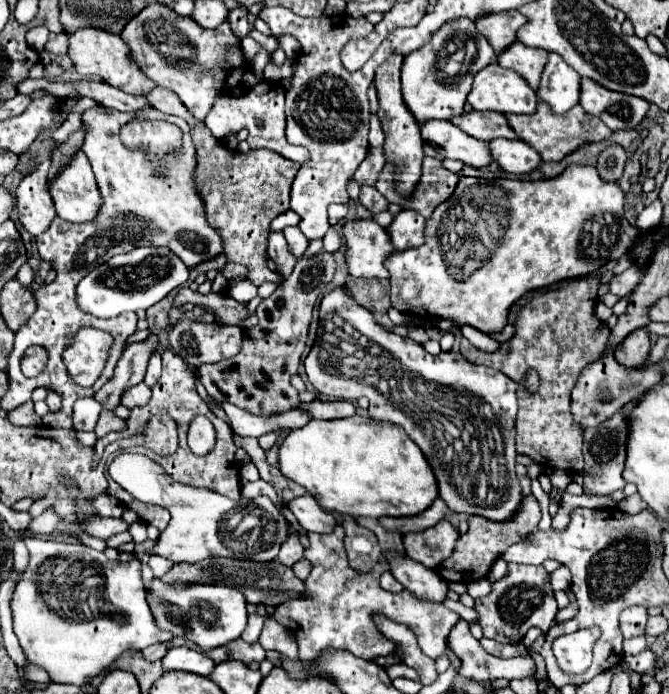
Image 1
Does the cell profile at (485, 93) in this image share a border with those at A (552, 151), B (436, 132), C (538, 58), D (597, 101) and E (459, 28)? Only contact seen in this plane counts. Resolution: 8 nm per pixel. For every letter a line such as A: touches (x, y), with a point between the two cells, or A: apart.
A: touches (524, 113)
B: apart
C: touches (517, 73)
D: apart
E: touches (474, 75)

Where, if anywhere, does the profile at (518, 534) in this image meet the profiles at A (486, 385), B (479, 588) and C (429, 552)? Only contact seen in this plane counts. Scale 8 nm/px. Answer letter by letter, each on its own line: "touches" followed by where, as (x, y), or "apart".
A: touches (499, 521)
B: touches (476, 580)
C: touches (450, 553)

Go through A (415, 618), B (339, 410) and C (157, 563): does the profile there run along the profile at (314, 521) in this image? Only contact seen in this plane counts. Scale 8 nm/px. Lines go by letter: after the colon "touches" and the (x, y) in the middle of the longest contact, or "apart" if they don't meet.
A: touches (322, 533)
B: apart
C: apart

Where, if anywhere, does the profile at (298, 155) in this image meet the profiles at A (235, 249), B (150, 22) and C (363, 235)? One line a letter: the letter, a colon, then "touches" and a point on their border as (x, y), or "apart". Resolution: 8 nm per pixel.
A: touches (277, 153)
B: touches (211, 106)
C: apart

